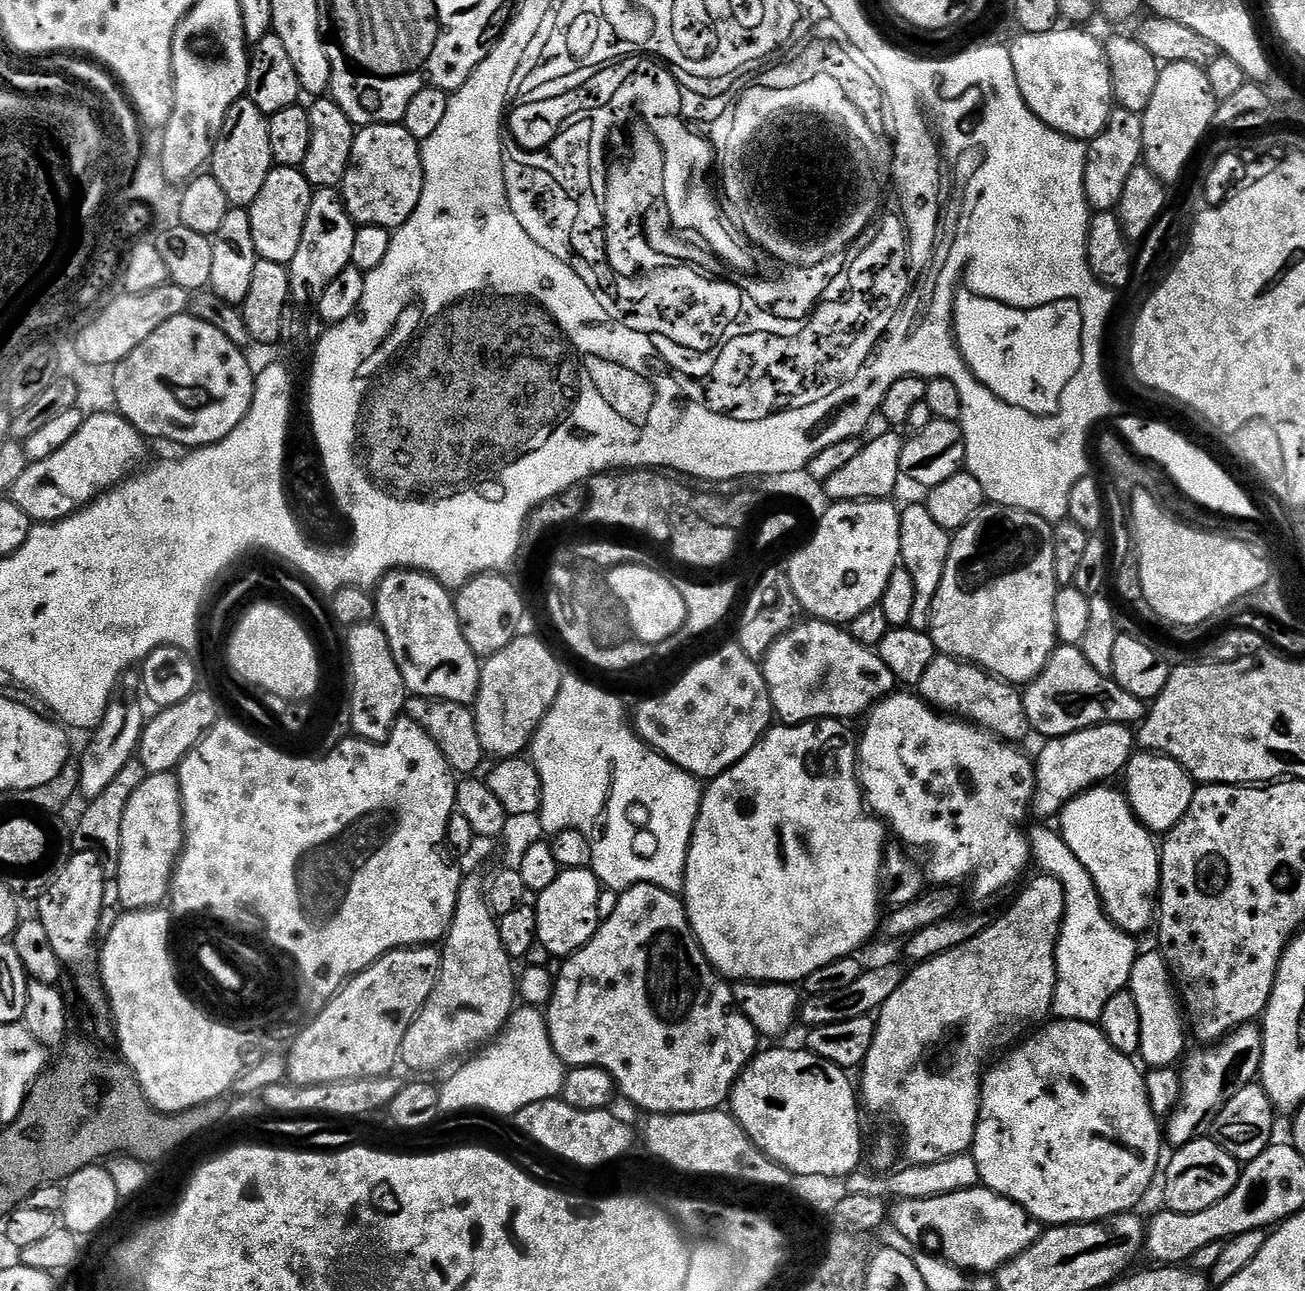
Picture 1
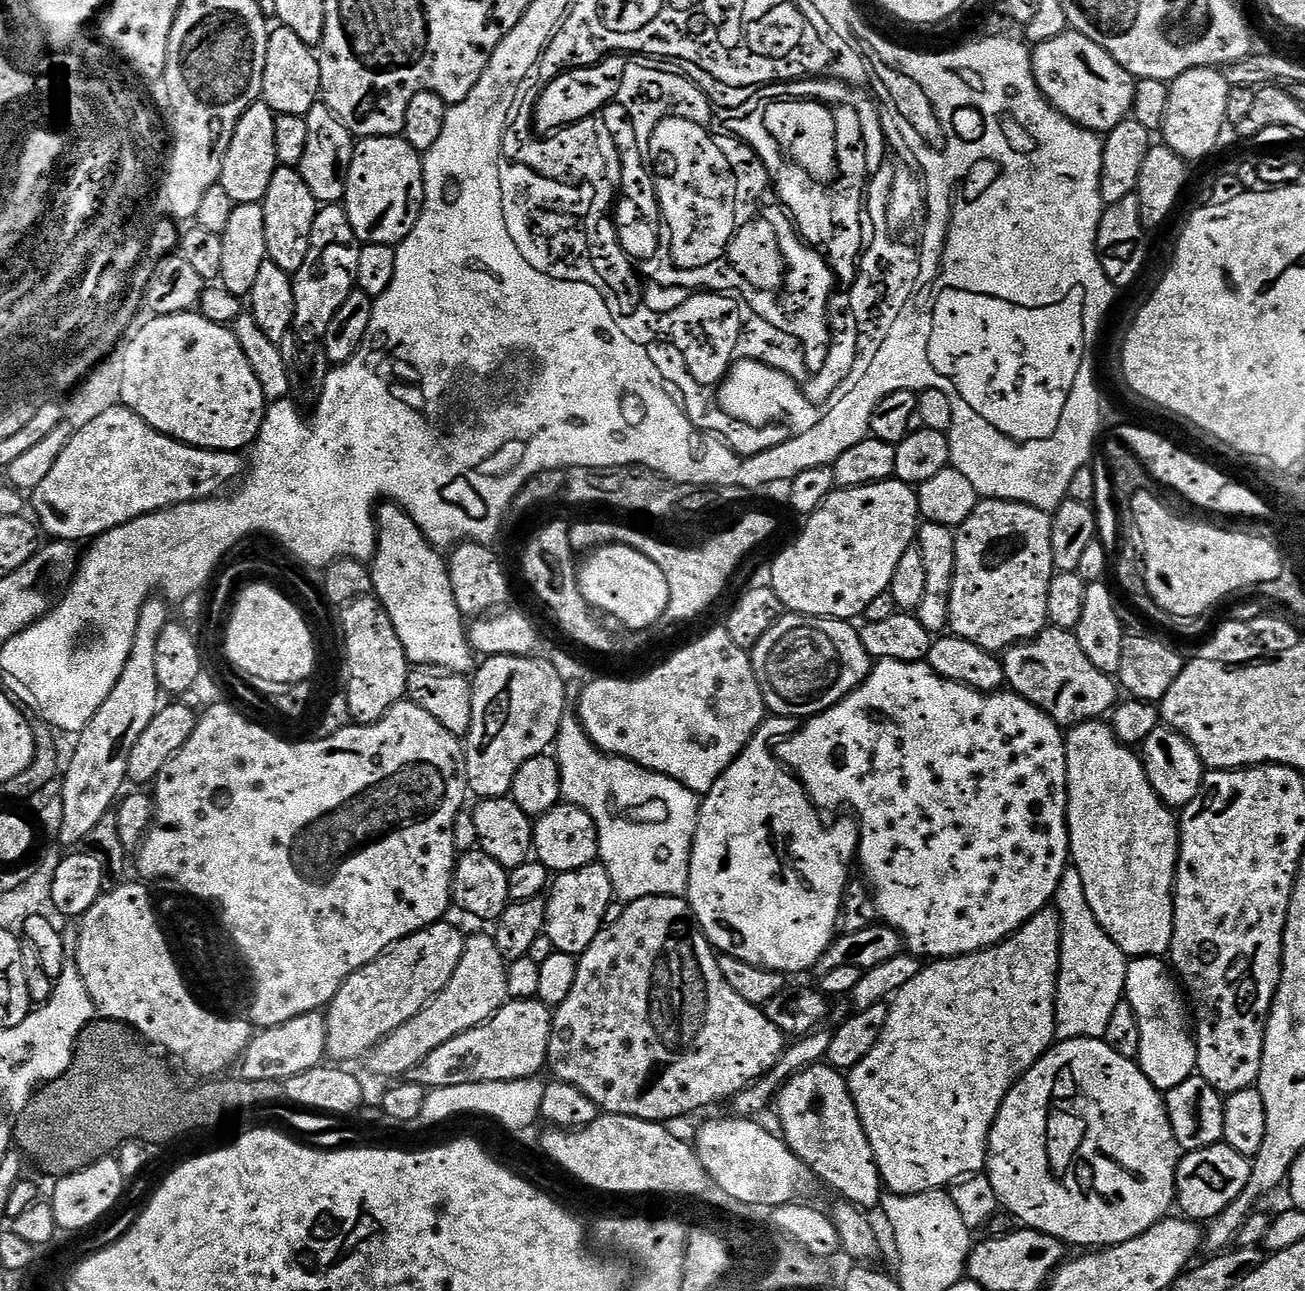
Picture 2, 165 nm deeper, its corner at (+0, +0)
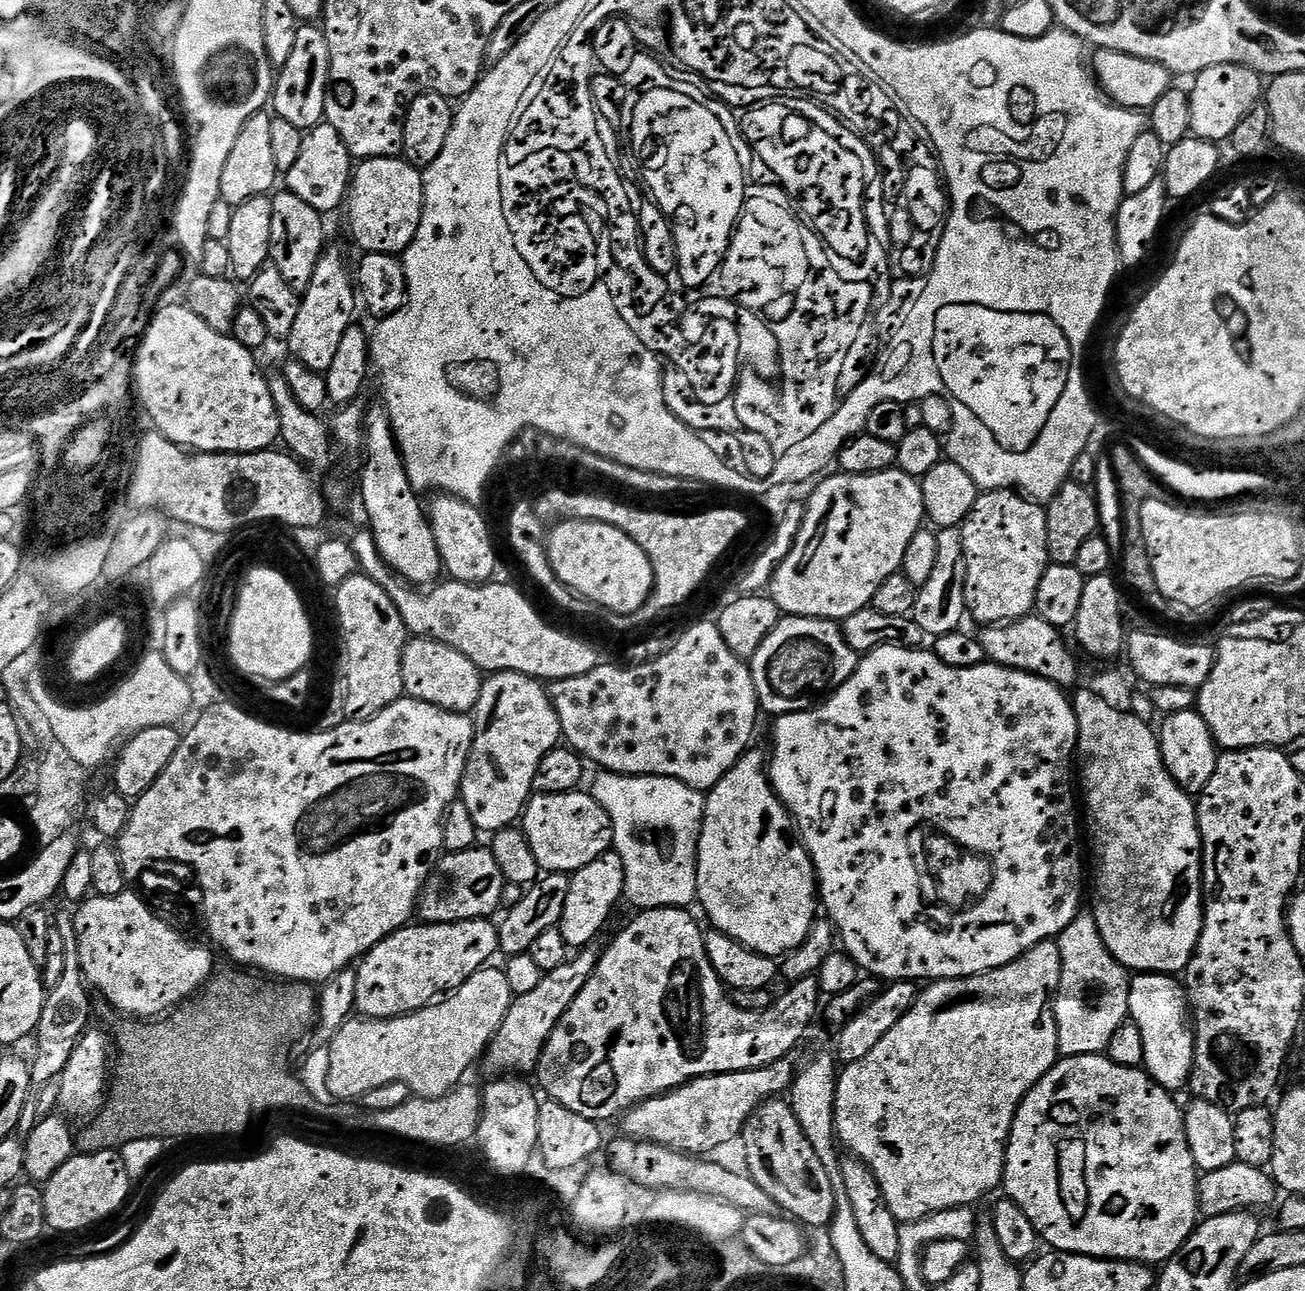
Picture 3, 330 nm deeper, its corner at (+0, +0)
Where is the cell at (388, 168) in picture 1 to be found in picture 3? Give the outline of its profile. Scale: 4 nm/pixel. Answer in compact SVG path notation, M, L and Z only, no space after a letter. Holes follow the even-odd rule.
M379 156L373 160L360 160L355 165L352 183L348 186L346 209L352 236L361 253L381 252L382 254L403 254L410 246L420 225L424 209L424 178L421 169L415 168L403 158Z

